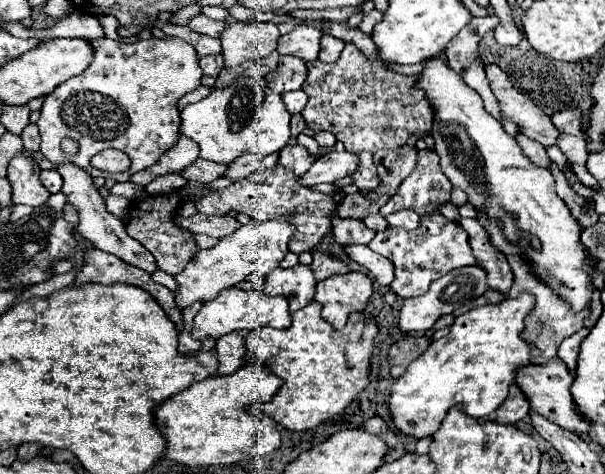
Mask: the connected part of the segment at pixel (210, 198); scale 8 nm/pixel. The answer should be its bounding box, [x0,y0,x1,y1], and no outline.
[195,165,337,255]

